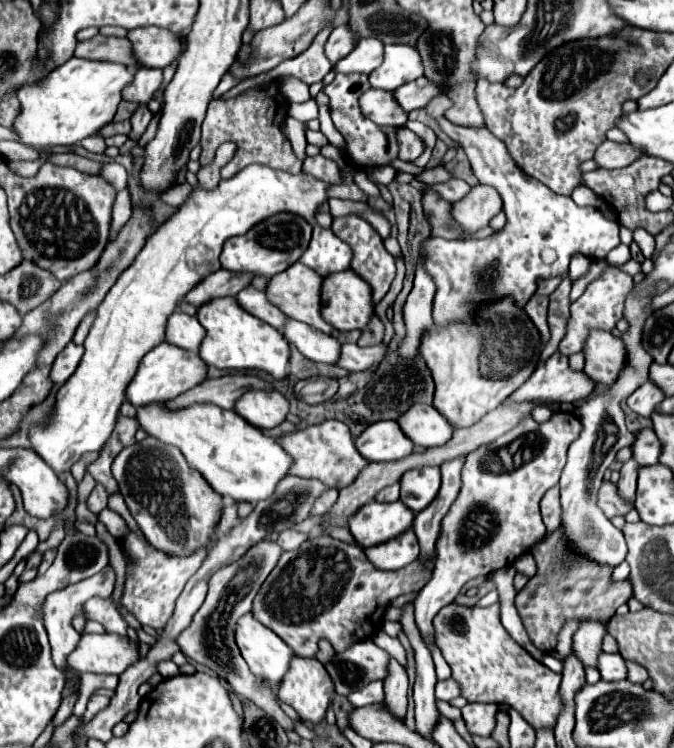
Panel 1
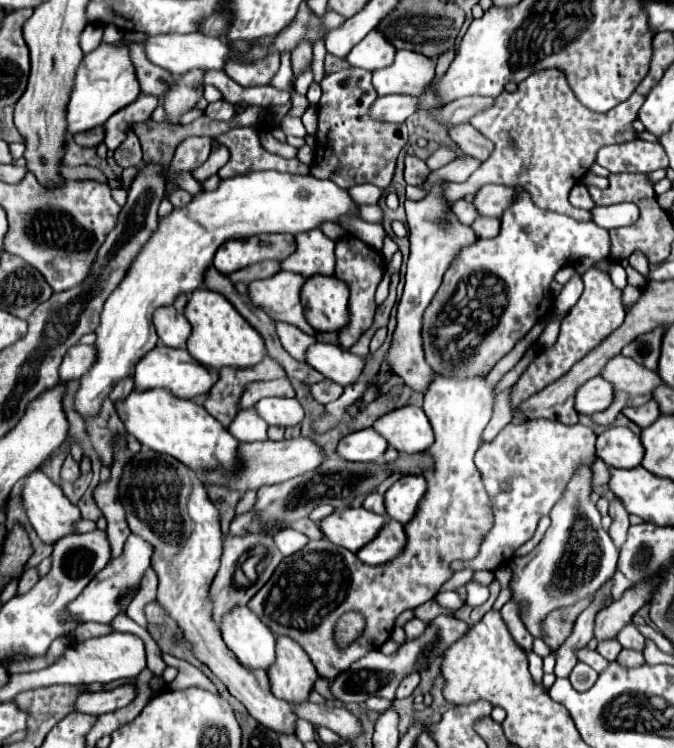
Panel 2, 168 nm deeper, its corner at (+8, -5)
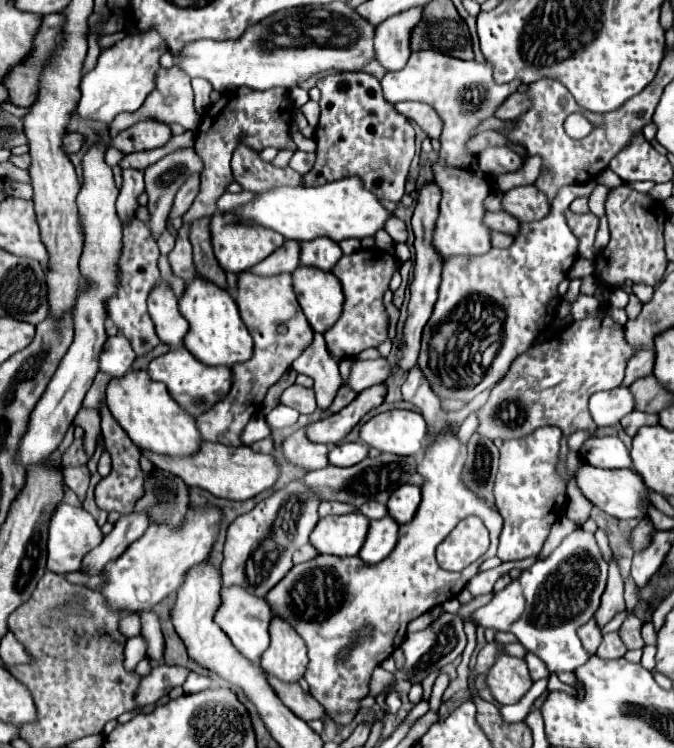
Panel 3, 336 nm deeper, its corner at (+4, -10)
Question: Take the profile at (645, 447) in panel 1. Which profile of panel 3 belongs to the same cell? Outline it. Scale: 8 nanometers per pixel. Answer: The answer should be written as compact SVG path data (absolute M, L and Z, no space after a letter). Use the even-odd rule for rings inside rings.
M616 436L588 438L580 448L580 458L598 468L632 468L630 452Z

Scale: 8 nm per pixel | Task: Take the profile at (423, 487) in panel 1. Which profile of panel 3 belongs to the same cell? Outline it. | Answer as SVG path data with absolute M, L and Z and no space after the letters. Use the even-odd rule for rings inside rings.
M402 484L390 496L386 506L388 506L388 514L398 524L406 524L406 522L410 522L410 518L414 518L418 504L420 504L420 488L412 486L412 484Z

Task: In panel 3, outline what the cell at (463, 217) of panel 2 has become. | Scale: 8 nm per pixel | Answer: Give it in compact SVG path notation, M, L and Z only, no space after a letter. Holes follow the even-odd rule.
M488 212L484 220L486 220L486 226L490 226L492 230L504 232L510 236L516 236L520 230L520 222L514 216L510 216L508 212Z

